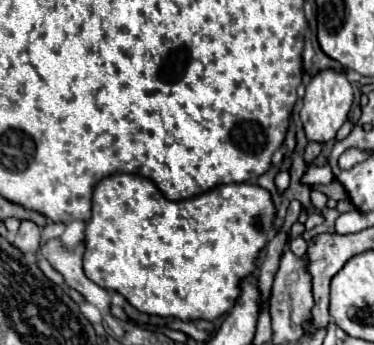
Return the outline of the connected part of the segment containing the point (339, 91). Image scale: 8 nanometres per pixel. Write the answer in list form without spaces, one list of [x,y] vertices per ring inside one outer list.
[[[324,70],[318,72],[310,84],[306,86],[306,94],[302,98],[302,108],[300,108],[300,122],[302,128],[306,132],[306,138],[310,142],[328,142],[334,140],[338,128],[346,122],[350,106],[354,100],[354,92],[352,92],[352,84],[346,80],[344,74],[334,72],[334,70]]]

